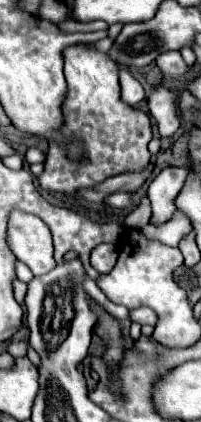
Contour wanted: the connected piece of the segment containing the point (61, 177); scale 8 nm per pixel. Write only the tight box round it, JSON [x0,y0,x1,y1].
[38,46,152,196]

